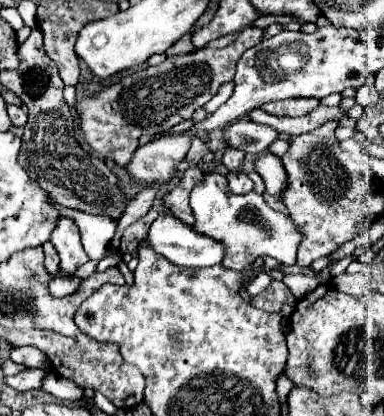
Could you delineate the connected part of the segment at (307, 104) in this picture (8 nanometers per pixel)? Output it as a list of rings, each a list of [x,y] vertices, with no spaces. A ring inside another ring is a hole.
[[[290,98],[290,100],[268,102],[268,104],[262,104],[260,108],[274,116],[306,116],[316,106],[318,106],[316,98]]]

